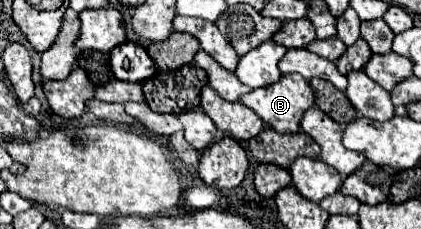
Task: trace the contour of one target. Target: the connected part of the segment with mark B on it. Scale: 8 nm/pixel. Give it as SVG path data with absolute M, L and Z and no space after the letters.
M286 74L276 84L252 90L248 94L242 94L240 102L244 106L248 106L250 110L254 110L276 132L280 132L280 134L296 134L300 130L302 114L314 104L314 96L312 96L310 84L302 76L298 76L298 74Z

